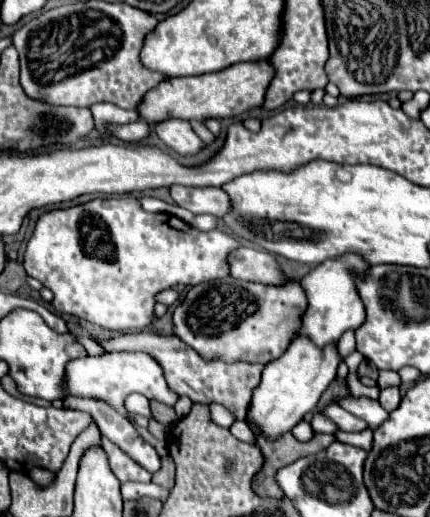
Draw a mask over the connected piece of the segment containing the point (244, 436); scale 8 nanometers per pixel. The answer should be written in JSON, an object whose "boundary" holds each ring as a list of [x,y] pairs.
{"boundary":[[[236,421],[229,430],[233,436],[241,441],[245,441],[249,444],[255,444],[256,442],[256,438],[252,430],[245,421]]]}

